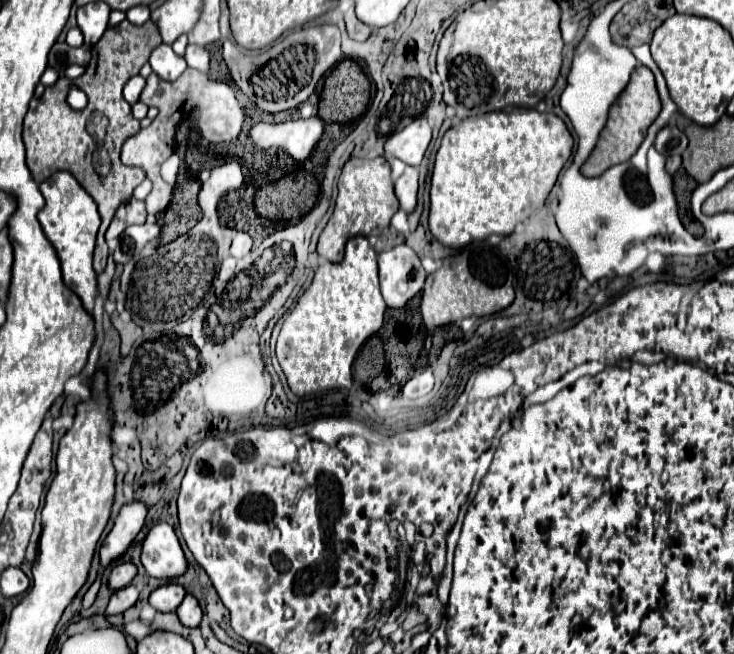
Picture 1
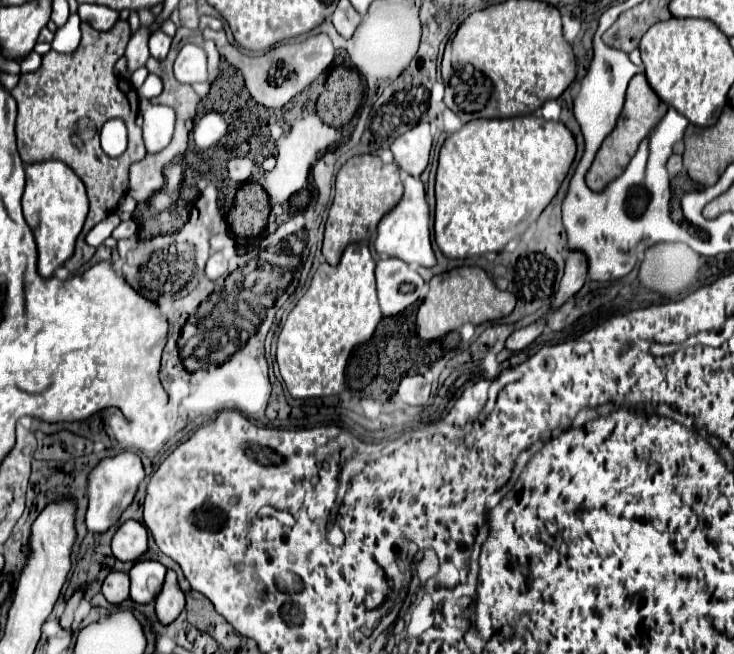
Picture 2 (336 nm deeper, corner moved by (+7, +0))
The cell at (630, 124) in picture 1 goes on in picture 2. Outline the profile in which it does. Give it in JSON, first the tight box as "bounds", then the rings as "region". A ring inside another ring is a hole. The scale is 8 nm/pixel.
{"bounds":[586,75,668,191],"region":[[[636,75],[630,85],[628,85],[628,93],[626,93],[626,103],[624,103],[624,117],[626,119],[618,119],[616,129],[604,139],[588,175],[586,175],[586,183],[592,191],[602,191],[610,181],[614,181],[618,175],[624,173],[626,169],[626,159],[632,159],[640,141],[656,127],[656,123],[660,121],[660,117],[664,117],[668,105],[664,101],[660,101],[660,97],[652,91],[652,87],[648,85],[644,75]],[[602,175],[610,175],[610,177],[600,177]]]}

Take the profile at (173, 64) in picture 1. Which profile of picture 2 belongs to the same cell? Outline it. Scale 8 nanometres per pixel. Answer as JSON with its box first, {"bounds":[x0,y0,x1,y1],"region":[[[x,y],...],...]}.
{"bounds":[150,31,172,59],"region":[[[156,31],[150,37],[150,55],[154,59],[164,59],[170,51],[170,43],[172,43],[172,39],[164,31]]]}

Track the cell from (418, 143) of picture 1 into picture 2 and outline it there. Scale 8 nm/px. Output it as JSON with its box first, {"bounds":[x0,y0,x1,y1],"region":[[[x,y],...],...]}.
{"bounds":[392,123,432,177],"region":[[[418,123],[392,143],[396,163],[412,177],[420,177],[420,173],[426,169],[430,149],[432,149],[432,133],[428,123]]]}

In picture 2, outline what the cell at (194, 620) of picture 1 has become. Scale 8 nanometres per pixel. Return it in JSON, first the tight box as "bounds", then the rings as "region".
{"bounds":[154,571,184,625],"region":[[[166,571],[166,579],[164,579],[164,587],[160,591],[160,595],[156,595],[154,599],[156,603],[156,613],[158,613],[158,619],[160,623],[168,625],[172,623],[180,611],[184,609],[184,593],[176,581],[176,573],[174,571]]]}

